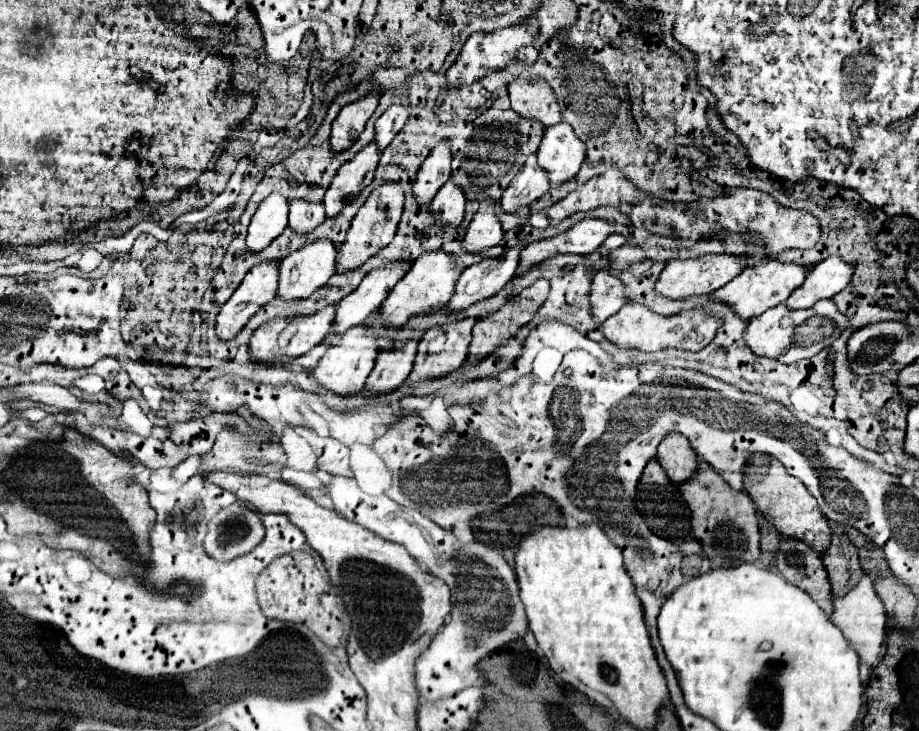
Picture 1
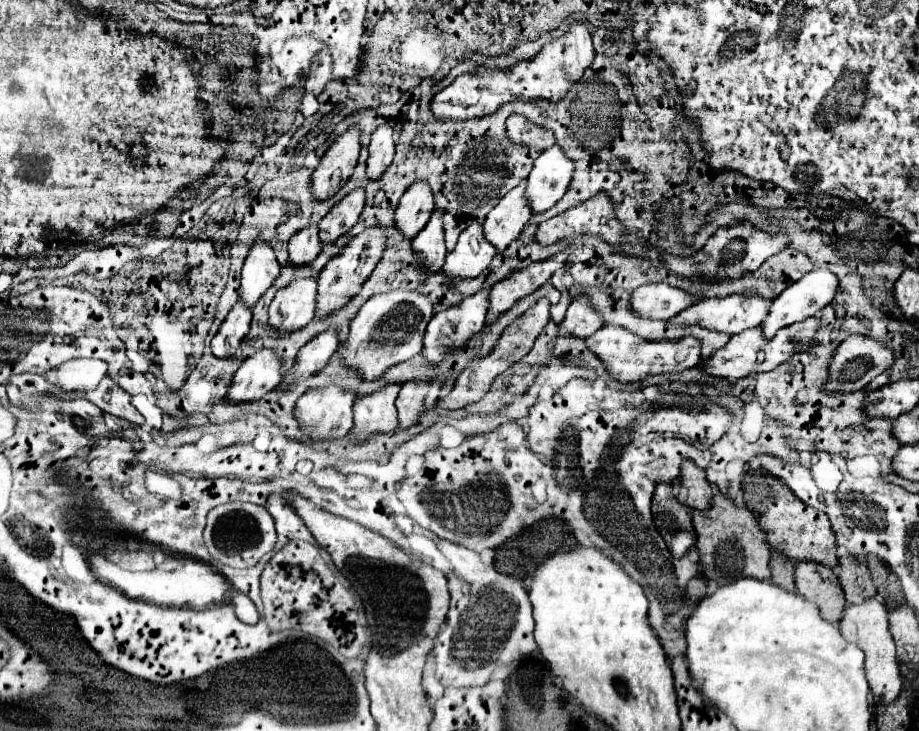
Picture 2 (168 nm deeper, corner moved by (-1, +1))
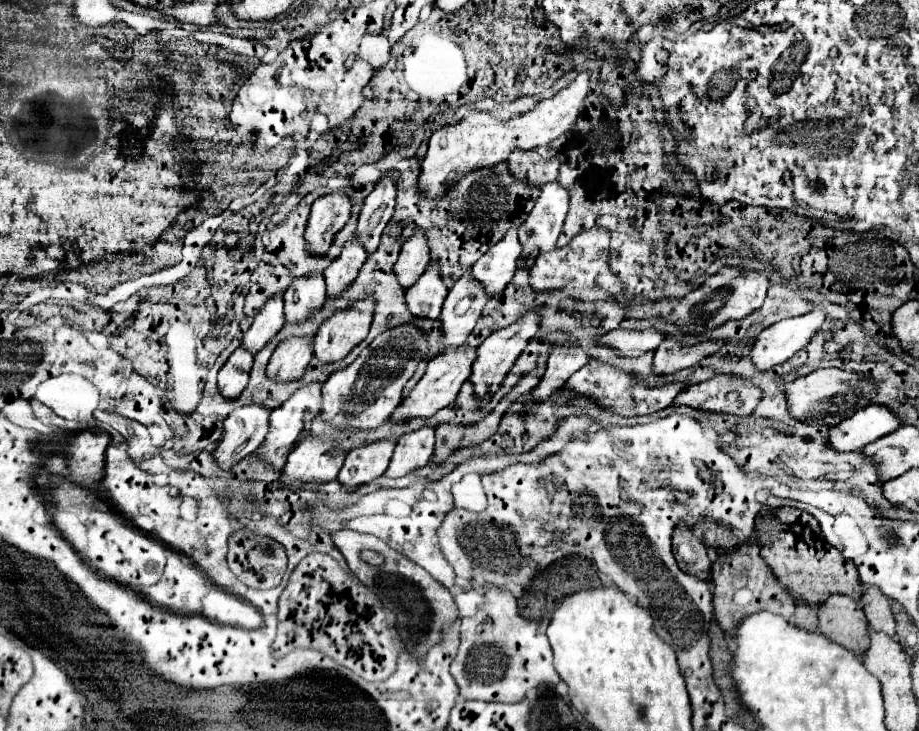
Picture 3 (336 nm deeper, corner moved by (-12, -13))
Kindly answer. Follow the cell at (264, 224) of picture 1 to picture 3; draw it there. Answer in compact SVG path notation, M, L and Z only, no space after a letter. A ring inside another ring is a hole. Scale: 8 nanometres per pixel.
M277 292L265 300L265 304L259 308L259 312L253 318L253 324L249 326L247 334L243 336L243 348L257 354L275 332L281 330L285 322L283 314L283 292Z

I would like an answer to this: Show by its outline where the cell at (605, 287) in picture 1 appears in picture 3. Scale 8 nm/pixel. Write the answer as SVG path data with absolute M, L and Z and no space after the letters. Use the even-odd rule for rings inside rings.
M553 346L553 352L547 360L545 376L541 378L541 384L533 388L533 400L545 400L553 394L553 390L561 388L569 376L573 376L579 368L583 368L589 362L587 352L581 346Z

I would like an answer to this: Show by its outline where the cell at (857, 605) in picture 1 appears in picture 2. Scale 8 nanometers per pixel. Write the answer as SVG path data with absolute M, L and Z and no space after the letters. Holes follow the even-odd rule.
M870 598L862 604L850 604L850 606L846 606L846 614L838 626L840 626L842 636L848 642L858 644L860 650L866 654L866 678L868 678L874 698L888 702L888 704L894 702L900 694L902 680L900 680L900 666L896 660L896 646L894 646L892 634L888 630L886 606L878 598Z

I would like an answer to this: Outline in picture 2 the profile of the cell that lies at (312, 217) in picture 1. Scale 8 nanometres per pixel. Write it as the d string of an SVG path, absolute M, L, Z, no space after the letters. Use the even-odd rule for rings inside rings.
M308 226L306 230L300 230L300 234L294 234L288 244L288 264L292 266L310 266L322 250L322 244L318 242L318 226Z

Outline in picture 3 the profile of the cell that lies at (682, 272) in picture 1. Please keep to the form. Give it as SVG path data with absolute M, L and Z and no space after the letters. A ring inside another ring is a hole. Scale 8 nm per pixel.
M617 328L617 330L601 336L599 344L617 348L621 352L621 356L639 356L647 350L655 350L663 342L663 338L665 338L665 334L655 328L645 328L645 330Z

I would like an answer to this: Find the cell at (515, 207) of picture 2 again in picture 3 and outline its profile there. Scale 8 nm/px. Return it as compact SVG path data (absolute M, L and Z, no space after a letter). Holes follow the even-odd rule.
M509 228L509 232L473 264L473 278L479 280L489 296L503 292L517 270L517 260L521 260L523 248L517 236L517 228Z

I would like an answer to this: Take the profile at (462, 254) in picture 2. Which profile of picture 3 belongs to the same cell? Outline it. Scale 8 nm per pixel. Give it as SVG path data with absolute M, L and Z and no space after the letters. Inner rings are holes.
M471 270L465 272L449 290L443 312L441 312L441 324L443 324L443 348L447 346L459 346L467 340L469 332L473 330L481 310L489 302L489 296L485 296L485 288L473 280Z

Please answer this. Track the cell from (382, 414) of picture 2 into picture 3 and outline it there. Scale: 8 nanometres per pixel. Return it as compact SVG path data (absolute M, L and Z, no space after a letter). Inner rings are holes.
M385 438L373 444L363 444L353 448L351 452L347 452L345 466L341 468L337 480L343 484L345 490L353 490L359 484L375 480L389 466L395 446L397 446L395 440Z

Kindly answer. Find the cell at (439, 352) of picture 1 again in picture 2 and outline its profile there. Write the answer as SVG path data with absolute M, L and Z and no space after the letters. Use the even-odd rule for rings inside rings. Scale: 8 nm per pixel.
M406 382L396 398L400 426L398 430L406 430L420 420L426 410L432 410L436 400L440 398L440 382Z

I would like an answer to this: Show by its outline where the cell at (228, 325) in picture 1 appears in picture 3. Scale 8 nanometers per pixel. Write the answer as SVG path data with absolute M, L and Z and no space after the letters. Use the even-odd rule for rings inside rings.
M237 348L225 366L219 370L219 392L225 398L237 398L249 380L249 370L253 364L253 354L245 352L245 348Z

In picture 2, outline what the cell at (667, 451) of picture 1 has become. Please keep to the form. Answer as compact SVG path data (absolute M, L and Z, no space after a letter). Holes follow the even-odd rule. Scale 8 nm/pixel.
M694 462L682 464L682 476L676 484L678 500L694 510L708 510L712 506L712 488L706 482L704 470L700 470Z

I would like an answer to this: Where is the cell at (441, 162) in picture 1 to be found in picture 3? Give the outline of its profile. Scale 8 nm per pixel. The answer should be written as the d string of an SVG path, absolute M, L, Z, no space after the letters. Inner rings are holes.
M417 228L413 232L413 236L409 236L409 240L405 240L399 260L395 264L395 274L399 278L399 284L403 288L413 286L419 276L425 272L427 264L429 264L429 240L425 236L425 232L421 232L421 228Z

